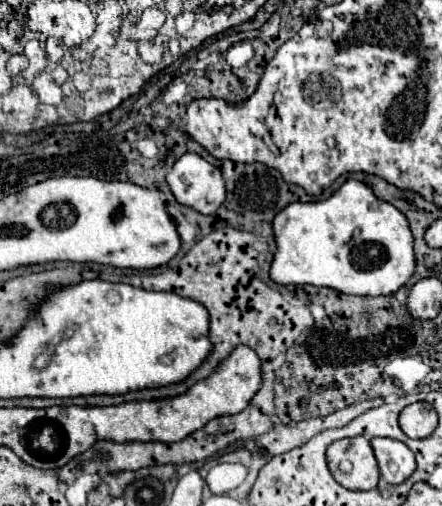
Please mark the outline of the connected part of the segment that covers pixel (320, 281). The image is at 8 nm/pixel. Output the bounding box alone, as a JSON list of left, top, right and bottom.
[270,180,414,296]

